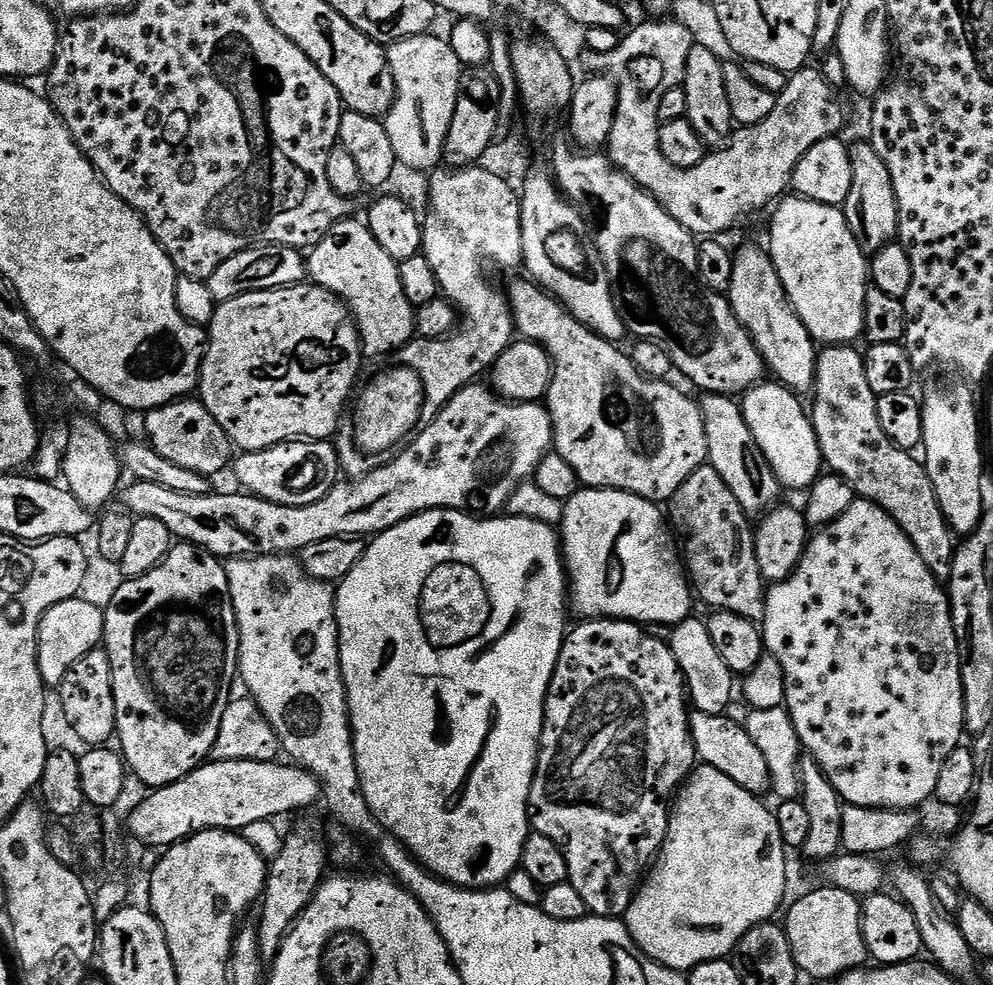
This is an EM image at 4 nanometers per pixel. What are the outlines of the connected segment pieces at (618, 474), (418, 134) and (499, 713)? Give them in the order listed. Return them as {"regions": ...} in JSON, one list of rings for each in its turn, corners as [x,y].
{"regions":[[[[523,279],[514,281],[509,288],[506,288],[506,299],[512,309],[512,322],[515,331],[523,339],[531,340],[534,344],[541,344],[548,352],[549,359],[552,360],[552,381],[548,387],[546,407],[548,416],[552,419],[554,451],[562,458],[566,458],[567,464],[574,470],[574,474],[578,474],[580,483],[585,488],[616,488],[619,492],[632,492],[635,496],[642,497],[643,500],[651,500],[653,502],[661,502],[660,500],[664,500],[663,502],[671,501],[673,494],[678,490],[678,486],[682,486],[682,482],[686,482],[686,478],[690,478],[690,474],[694,474],[694,470],[705,467],[708,458],[706,426],[702,422],[699,403],[695,399],[691,400],[682,389],[668,384],[672,382],[669,382],[667,379],[651,380],[649,376],[639,372],[627,351],[619,352],[616,349],[619,347],[613,341],[603,340],[598,333],[593,332],[585,324],[581,324],[559,300],[553,298],[543,288],[533,283],[531,279]]],[[[432,35],[398,40],[386,52],[388,65],[394,74],[396,97],[388,115],[383,117],[384,129],[386,134],[390,134],[397,165],[404,167],[405,164],[416,172],[425,173],[435,169],[444,159],[444,143],[450,130],[450,118],[454,118],[454,102],[458,102],[462,71],[451,43]]],[[[435,508],[429,512],[420,512],[400,524],[395,524],[390,530],[379,533],[365,547],[362,558],[339,581],[335,589],[336,594],[336,625],[338,626],[338,638],[340,644],[340,669],[344,679],[344,693],[348,695],[348,719],[352,725],[352,749],[356,755],[356,765],[360,775],[360,785],[364,791],[364,797],[368,803],[368,809],[376,815],[380,825],[393,836],[398,837],[408,851],[432,873],[441,880],[448,880],[460,888],[474,888],[483,890],[503,885],[510,878],[510,874],[520,868],[520,859],[526,838],[530,834],[530,821],[528,819],[528,799],[532,789],[532,779],[536,773],[536,756],[540,752],[540,732],[544,729],[544,699],[550,686],[550,678],[556,669],[558,654],[564,645],[566,627],[564,628],[564,611],[570,608],[570,584],[566,579],[566,569],[562,555],[562,545],[557,529],[542,521],[534,521],[530,518],[500,514],[495,518],[477,518],[466,512],[455,512],[453,508]]]]}

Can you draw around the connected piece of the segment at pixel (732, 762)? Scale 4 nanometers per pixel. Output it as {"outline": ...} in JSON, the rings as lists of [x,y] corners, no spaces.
{"outline":[[[693,711],[688,718],[690,734],[696,747],[697,757],[703,763],[714,766],[714,770],[722,770],[726,778],[738,782],[742,790],[753,794],[767,793],[772,787],[769,770],[766,767],[766,758],[754,746],[754,741],[745,730],[739,719],[731,720],[731,715],[711,716],[705,712]]]}

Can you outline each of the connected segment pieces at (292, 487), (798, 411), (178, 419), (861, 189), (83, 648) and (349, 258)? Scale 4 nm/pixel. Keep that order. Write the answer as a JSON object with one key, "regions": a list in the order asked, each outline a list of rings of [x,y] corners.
{"regions":[[[[301,438],[257,452],[241,451],[230,472],[236,475],[245,493],[282,506],[310,506],[310,502],[318,502],[342,476],[340,453],[330,445],[323,440]]],[[[761,382],[743,393],[739,406],[744,412],[746,426],[754,434],[758,450],[766,458],[770,470],[785,489],[807,490],[822,475],[822,457],[811,415],[800,405],[801,397],[779,382]]],[[[196,398],[175,400],[173,404],[151,409],[146,415],[144,431],[147,443],[162,454],[162,458],[170,458],[170,462],[182,466],[182,470],[194,470],[209,478],[215,478],[224,467],[225,471],[234,456],[232,439],[218,422],[214,422],[210,410],[206,410]]],[[[864,142],[864,144],[856,145],[853,143],[848,153],[852,167],[852,185],[850,194],[842,206],[844,217],[863,252],[875,254],[897,239],[900,227],[898,202],[894,198],[890,170],[886,170],[886,162],[878,158],[878,150],[874,150],[871,143]]],[[[73,598],[66,602],[58,602],[42,618],[40,633],[36,639],[36,657],[38,670],[45,685],[59,686],[66,674],[70,674],[78,658],[90,654],[90,650],[101,647],[104,638],[104,608],[84,599]]],[[[345,218],[338,221],[328,233],[326,233],[317,244],[307,253],[306,263],[308,266],[308,276],[311,283],[315,284],[318,288],[325,288],[327,292],[331,292],[337,300],[346,302],[346,307],[355,323],[356,330],[360,334],[360,346],[363,355],[368,358],[383,358],[396,352],[398,349],[404,347],[413,339],[416,331],[416,313],[412,307],[412,303],[406,298],[406,294],[402,290],[402,282],[400,281],[400,265],[394,258],[390,258],[390,254],[386,254],[386,250],[382,250],[382,246],[378,246],[378,238],[374,238],[374,234],[370,234],[367,223],[356,221],[356,218]]]]}

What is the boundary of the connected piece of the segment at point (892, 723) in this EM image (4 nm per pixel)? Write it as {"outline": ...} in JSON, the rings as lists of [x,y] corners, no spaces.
{"outline":[[[857,498],[850,510],[842,514],[842,518],[819,529],[804,547],[800,564],[790,574],[790,578],[777,580],[767,589],[762,631],[767,655],[778,658],[778,666],[782,666],[782,674],[786,680],[784,707],[794,722],[794,730],[798,730],[801,749],[814,757],[818,766],[822,766],[826,778],[830,778],[830,786],[838,790],[845,805],[916,810],[919,809],[919,804],[935,797],[942,762],[946,762],[950,750],[961,747],[963,740],[960,739],[966,736],[958,638],[954,634],[952,608],[948,604],[945,585],[936,579],[926,562],[922,562],[918,550],[914,550],[910,538],[902,534],[890,514],[886,514],[869,500]]]}

